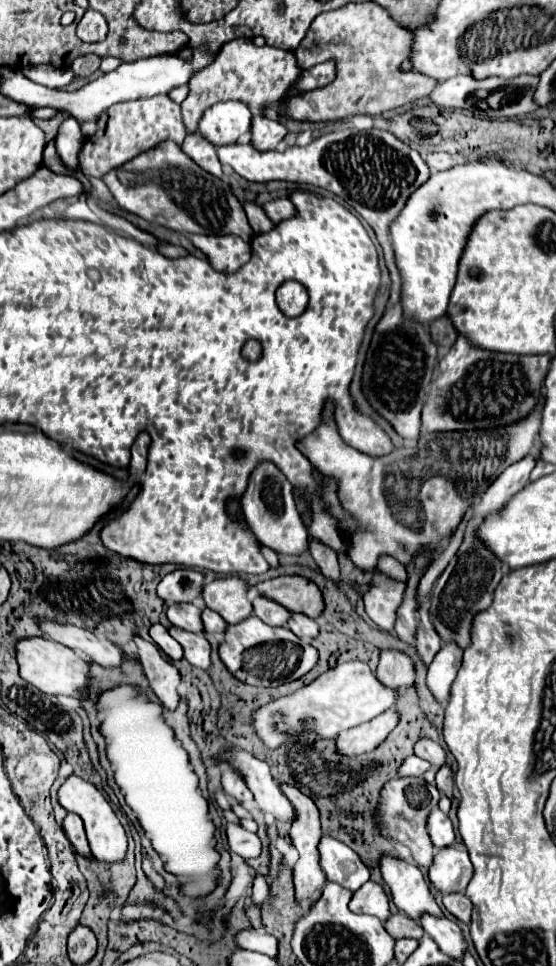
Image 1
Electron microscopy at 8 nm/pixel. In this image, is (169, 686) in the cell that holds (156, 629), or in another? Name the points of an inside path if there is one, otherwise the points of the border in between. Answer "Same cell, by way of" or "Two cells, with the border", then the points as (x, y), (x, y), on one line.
Two cells, with the border (150, 640), (152, 641), (152, 643), (155, 643), (160, 648), (160, 651), (162, 651), (162, 653), (170, 661), (173, 662)

